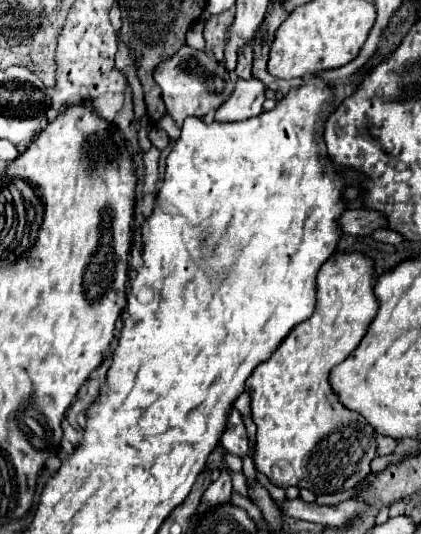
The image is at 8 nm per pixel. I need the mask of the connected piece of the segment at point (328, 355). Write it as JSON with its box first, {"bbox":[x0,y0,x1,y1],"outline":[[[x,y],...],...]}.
{"bbox":[246,252,380,496],"outline":[[[336,252],[330,256],[318,272],[316,312],[306,322],[294,326],[280,342],[280,348],[276,348],[268,360],[258,364],[246,382],[246,392],[252,398],[252,418],[258,428],[254,464],[274,486],[298,486],[314,492],[316,496],[336,494],[354,488],[370,472],[370,462],[376,456],[374,428],[370,428],[364,416],[358,416],[338,400],[328,374],[354,352],[366,334],[366,328],[378,314],[380,304],[374,296],[374,274],[374,260],[362,252]]]}

